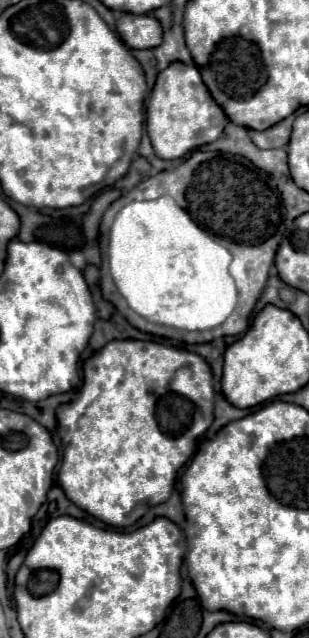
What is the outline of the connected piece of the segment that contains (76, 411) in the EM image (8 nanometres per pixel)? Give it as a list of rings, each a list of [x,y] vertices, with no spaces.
[[[110,341],[104,349],[100,349],[98,353],[94,353],[90,359],[83,362],[83,385],[79,390],[78,399],[75,403],[62,405],[60,413],[57,413],[57,431],[63,445],[63,456],[60,465],[60,471],[57,473],[57,482],[64,489],[66,497],[78,505],[82,511],[90,513],[92,517],[104,521],[106,525],[112,527],[128,527],[134,525],[150,507],[164,503],[174,487],[178,469],[194,455],[196,449],[196,441],[200,435],[204,435],[208,431],[208,427],[214,421],[214,389],[212,389],[212,371],[210,365],[196,353],[190,351],[182,351],[176,347],[166,347],[154,341]]]

